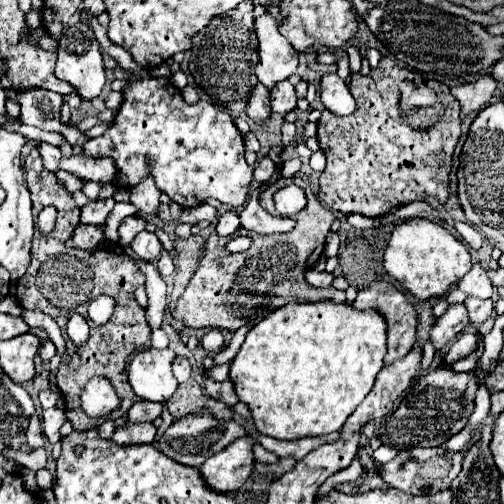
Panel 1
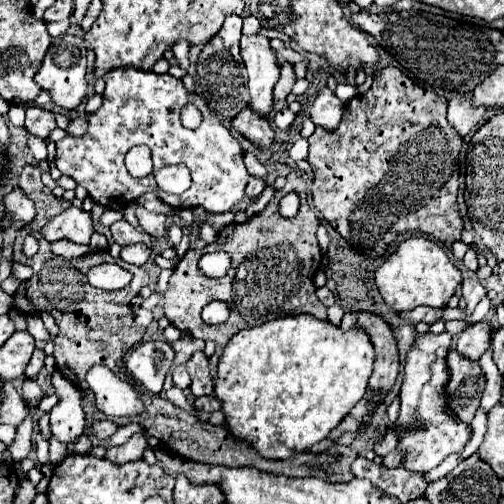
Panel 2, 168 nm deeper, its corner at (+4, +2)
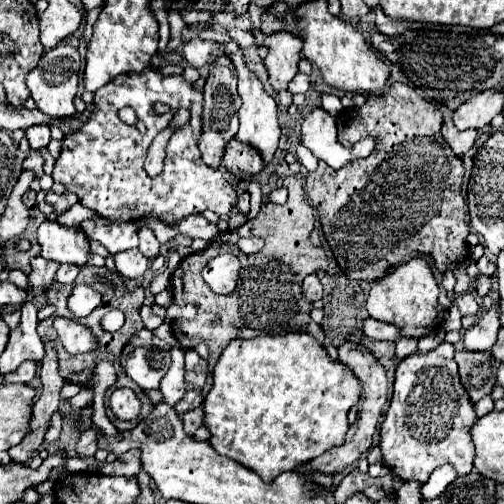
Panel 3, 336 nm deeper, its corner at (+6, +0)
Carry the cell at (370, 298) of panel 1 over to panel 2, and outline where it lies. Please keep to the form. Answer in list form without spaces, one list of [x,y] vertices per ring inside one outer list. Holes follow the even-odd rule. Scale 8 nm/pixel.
[[[356,311],[356,313],[346,313],[342,323],[344,329],[352,327],[364,327],[376,347],[376,361],[374,361],[374,371],[370,377],[370,387],[368,391],[384,391],[388,393],[396,381],[396,375],[400,371],[400,353],[398,353],[398,343],[394,337],[392,327],[386,323],[382,315],[370,313],[370,311]]]

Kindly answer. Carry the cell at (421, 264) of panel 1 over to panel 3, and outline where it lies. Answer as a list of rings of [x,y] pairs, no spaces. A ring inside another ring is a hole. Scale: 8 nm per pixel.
[[[414,257],[408,263],[402,263],[394,267],[392,271],[388,271],[382,279],[374,281],[368,301],[366,301],[366,311],[376,321],[396,325],[402,337],[420,339],[442,323],[444,311],[438,303],[438,295],[440,295],[440,287],[436,285],[426,259]]]

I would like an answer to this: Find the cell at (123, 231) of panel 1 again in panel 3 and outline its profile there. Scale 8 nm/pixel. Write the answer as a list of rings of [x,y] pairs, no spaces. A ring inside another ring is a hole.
[[[98,217],[84,220],[80,229],[88,239],[100,241],[112,255],[138,247],[138,223],[110,223],[108,219]]]

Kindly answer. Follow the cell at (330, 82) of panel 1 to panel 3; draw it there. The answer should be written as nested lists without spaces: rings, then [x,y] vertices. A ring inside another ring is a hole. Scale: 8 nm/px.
[[[314,109],[302,123],[302,145],[312,151],[312,155],[326,165],[340,169],[356,157],[366,157],[376,146],[376,140],[367,137],[353,145],[342,147],[336,139],[336,119],[324,109]]]

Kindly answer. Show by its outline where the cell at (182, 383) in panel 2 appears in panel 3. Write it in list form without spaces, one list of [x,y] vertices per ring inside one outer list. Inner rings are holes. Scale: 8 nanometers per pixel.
[[[172,345],[170,355],[172,355],[172,365],[160,383],[160,393],[166,403],[176,405],[182,399],[184,387],[186,387],[186,383],[184,383],[184,349],[180,345]]]

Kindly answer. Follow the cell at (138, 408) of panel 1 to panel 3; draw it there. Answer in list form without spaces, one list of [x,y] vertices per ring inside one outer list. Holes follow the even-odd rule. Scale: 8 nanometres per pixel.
[[[88,429],[88,431],[82,433],[80,441],[76,443],[78,457],[94,457],[94,453],[96,453],[96,433],[98,433],[96,429],[94,431]]]

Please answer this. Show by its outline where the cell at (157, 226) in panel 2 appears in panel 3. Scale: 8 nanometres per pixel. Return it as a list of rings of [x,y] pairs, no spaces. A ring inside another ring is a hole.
[[[140,229],[140,251],[142,251],[142,255],[146,255],[150,261],[154,259],[154,257],[158,257],[158,253],[160,253],[160,243],[158,243],[158,239],[154,237],[154,233],[150,231],[150,229]]]

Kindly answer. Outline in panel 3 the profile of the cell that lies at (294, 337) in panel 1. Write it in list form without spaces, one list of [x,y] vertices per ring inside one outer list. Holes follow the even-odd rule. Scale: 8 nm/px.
[[[284,333],[284,335],[262,335],[262,337],[254,337],[254,339],[236,339],[230,341],[230,345],[222,351],[216,367],[214,367],[214,383],[210,393],[204,399],[204,425],[210,431],[210,445],[220,453],[226,455],[230,459],[234,459],[236,463],[252,469],[254,473],[260,475],[260,479],[266,479],[266,483],[272,483],[272,479],[276,479],[280,473],[284,471],[294,471],[298,465],[308,463],[316,457],[320,457],[322,453],[326,453],[332,447],[338,447],[344,443],[346,431],[348,431],[348,419],[346,413],[348,409],[358,403],[358,395],[362,391],[362,385],[358,383],[358,379],[350,373],[350,369],[346,369],[340,361],[330,361],[328,353],[324,347],[320,347],[316,343],[314,337],[306,335],[306,333]]]

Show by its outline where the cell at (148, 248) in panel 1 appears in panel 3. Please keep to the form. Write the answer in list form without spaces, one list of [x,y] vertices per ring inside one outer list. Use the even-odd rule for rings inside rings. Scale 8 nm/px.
[[[138,249],[122,251],[114,255],[114,261],[116,261],[116,271],[126,279],[140,279],[148,269],[148,259]]]

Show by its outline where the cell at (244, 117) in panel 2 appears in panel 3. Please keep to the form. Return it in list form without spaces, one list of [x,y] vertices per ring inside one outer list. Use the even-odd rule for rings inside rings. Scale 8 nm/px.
[[[232,139],[226,147],[222,165],[226,167],[226,171],[232,173],[234,183],[238,183],[244,179],[252,179],[254,175],[258,175],[262,171],[262,157],[250,145],[246,147],[246,143]]]

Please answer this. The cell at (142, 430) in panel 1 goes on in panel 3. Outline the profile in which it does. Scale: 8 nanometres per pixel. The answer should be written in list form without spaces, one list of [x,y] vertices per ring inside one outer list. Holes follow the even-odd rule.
[[[130,449],[122,457],[118,457],[114,463],[104,463],[100,467],[100,473],[102,475],[128,475],[128,477],[136,477],[140,473],[140,469],[142,469],[142,465],[140,465],[140,451],[138,449]]]

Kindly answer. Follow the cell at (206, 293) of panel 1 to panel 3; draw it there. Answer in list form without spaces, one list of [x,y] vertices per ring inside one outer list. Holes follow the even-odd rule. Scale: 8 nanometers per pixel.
[[[290,175],[284,179],[284,187],[288,189],[288,201],[284,205],[262,205],[260,213],[256,215],[256,219],[244,223],[242,227],[234,229],[234,231],[226,231],[218,241],[210,243],[204,251],[200,253],[192,253],[188,255],[180,267],[174,271],[172,275],[172,289],[174,289],[174,303],[184,307],[186,303],[194,303],[196,305],[196,317],[194,319],[178,319],[172,323],[172,331],[174,335],[178,337],[178,341],[186,347],[194,347],[196,343],[206,343],[208,347],[208,377],[206,379],[205,386],[202,389],[202,394],[205,397],[213,383],[213,369],[220,357],[220,353],[226,349],[226,345],[232,341],[232,339],[250,339],[250,337],[256,337],[256,335],[282,335],[282,333],[290,333],[290,331],[308,331],[308,335],[316,337],[316,341],[320,341],[320,345],[324,343],[324,331],[320,325],[316,325],[312,319],[310,319],[310,311],[312,311],[312,303],[304,297],[302,293],[302,281],[304,277],[312,275],[312,273],[318,273],[320,269],[326,269],[328,267],[328,259],[326,259],[326,253],[322,247],[314,247],[310,243],[310,233],[314,229],[314,223],[316,223],[316,213],[314,209],[310,207],[306,195],[304,195],[304,181],[302,177],[298,175]],[[242,235],[260,235],[266,245],[262,251],[254,253],[254,255],[244,255],[240,253],[236,247],[234,247],[234,241]],[[218,253],[234,253],[238,255],[238,259],[242,261],[242,279],[236,287],[236,291],[232,295],[216,295],[212,293],[212,289],[208,285],[204,285],[204,279],[200,275],[200,271],[206,267],[206,263],[210,259],[214,259]]]

